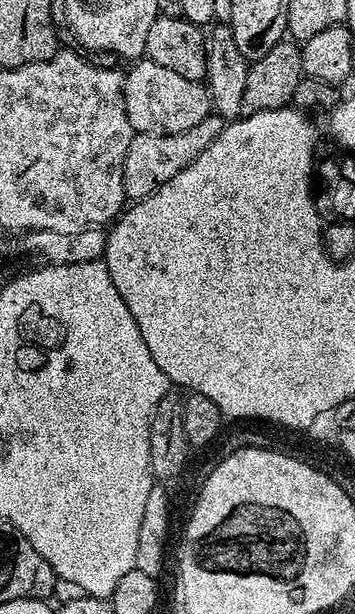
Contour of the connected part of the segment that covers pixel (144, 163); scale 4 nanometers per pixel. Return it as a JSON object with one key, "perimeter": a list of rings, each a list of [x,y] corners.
{"perimeter":[[[210,113],[194,129],[186,129],[186,133],[173,135],[142,135],[133,134],[130,149],[126,149],[126,161],[122,165],[124,178],[124,194],[129,200],[144,199],[158,190],[158,185],[170,181],[174,173],[186,169],[224,130],[225,120],[220,120],[216,113]]]}

